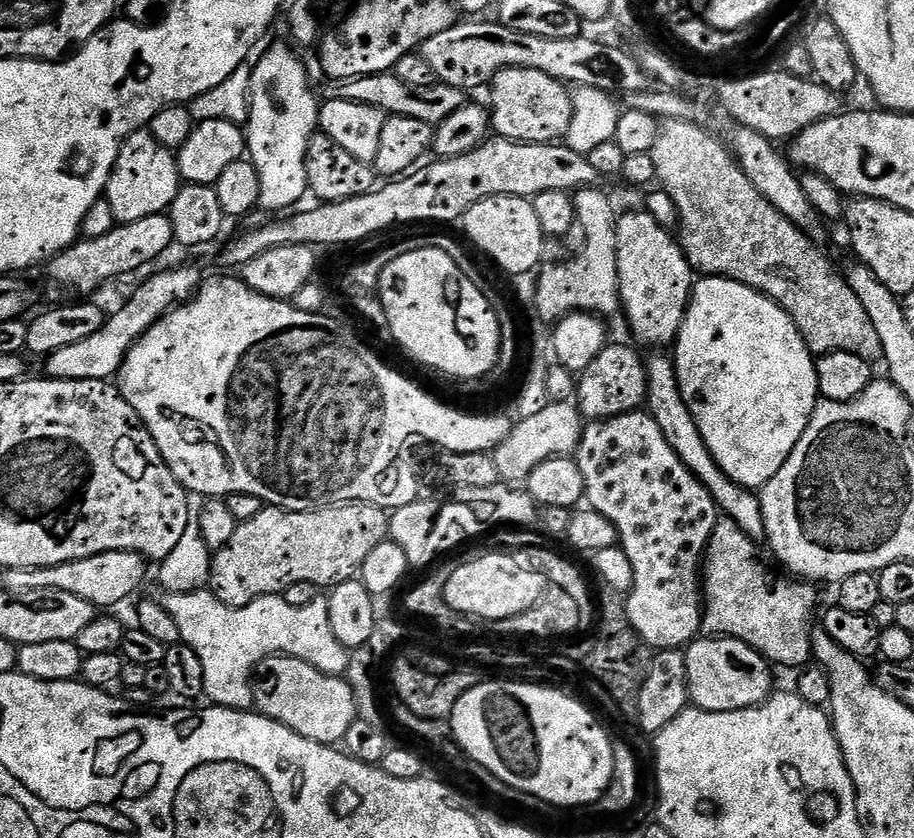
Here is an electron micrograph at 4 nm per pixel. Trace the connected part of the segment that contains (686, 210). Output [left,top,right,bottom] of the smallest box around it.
[653,120,884,362]

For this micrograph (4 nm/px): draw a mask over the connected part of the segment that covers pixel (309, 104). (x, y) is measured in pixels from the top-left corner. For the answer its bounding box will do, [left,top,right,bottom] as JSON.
[246,45,321,214]

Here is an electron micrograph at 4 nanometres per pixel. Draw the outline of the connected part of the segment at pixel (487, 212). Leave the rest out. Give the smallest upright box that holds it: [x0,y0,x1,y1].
[464,196,546,276]

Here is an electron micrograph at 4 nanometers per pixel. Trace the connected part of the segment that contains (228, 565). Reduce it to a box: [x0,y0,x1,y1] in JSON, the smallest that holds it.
[210,504,389,608]

